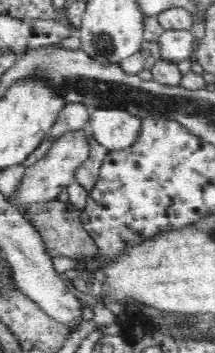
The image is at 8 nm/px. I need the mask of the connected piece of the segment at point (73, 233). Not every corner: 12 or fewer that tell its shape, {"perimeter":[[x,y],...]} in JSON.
{"perimeter":[[57,198],[25,217],[52,258],[92,258],[98,247],[81,211]]}

